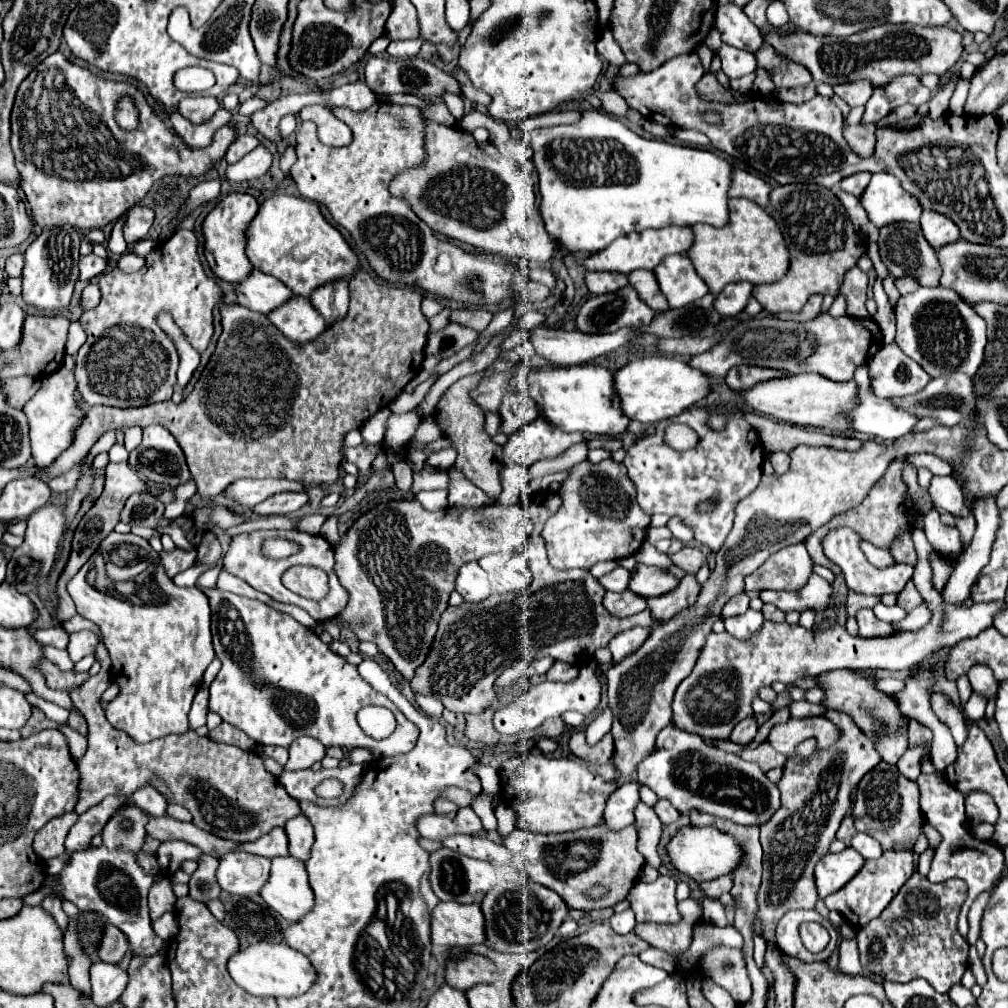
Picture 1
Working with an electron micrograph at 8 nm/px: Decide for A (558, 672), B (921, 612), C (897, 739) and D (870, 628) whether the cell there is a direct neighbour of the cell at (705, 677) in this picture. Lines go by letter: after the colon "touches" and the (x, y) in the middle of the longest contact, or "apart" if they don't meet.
A: apart
B: touches (926, 624)
C: touches (845, 668)
D: touches (878, 636)

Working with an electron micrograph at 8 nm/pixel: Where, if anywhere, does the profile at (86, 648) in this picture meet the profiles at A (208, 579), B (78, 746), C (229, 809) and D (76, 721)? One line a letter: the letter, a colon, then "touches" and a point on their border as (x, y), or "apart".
A: apart
B: apart
C: touches (91, 632)
D: apart

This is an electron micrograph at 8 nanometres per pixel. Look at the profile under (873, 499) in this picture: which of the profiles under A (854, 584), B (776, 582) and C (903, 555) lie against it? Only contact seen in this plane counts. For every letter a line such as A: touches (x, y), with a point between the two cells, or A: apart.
A: touches (822, 546)
B: touches (809, 553)
C: touches (899, 534)

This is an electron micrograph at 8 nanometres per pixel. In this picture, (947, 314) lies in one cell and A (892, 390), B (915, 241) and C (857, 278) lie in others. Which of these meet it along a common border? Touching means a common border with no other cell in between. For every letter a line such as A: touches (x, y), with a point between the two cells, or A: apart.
A: touches (912, 358)
B: touches (930, 286)
C: apart

